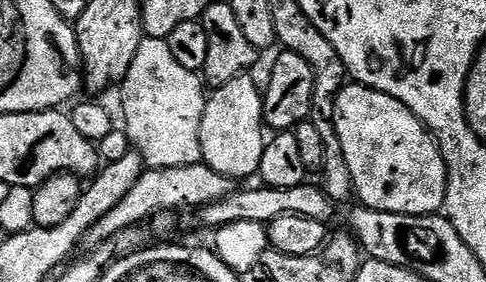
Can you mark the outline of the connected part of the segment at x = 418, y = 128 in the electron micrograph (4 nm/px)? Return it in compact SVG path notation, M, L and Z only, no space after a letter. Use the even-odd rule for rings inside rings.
M355 82L343 87L333 103L334 128L340 137L340 149L344 149L344 161L348 161L348 173L352 173L354 195L361 206L405 215L433 215L443 210L446 201L446 162L434 132L424 126L420 117L408 109L408 105L396 101L396 97L388 93L380 93Z

